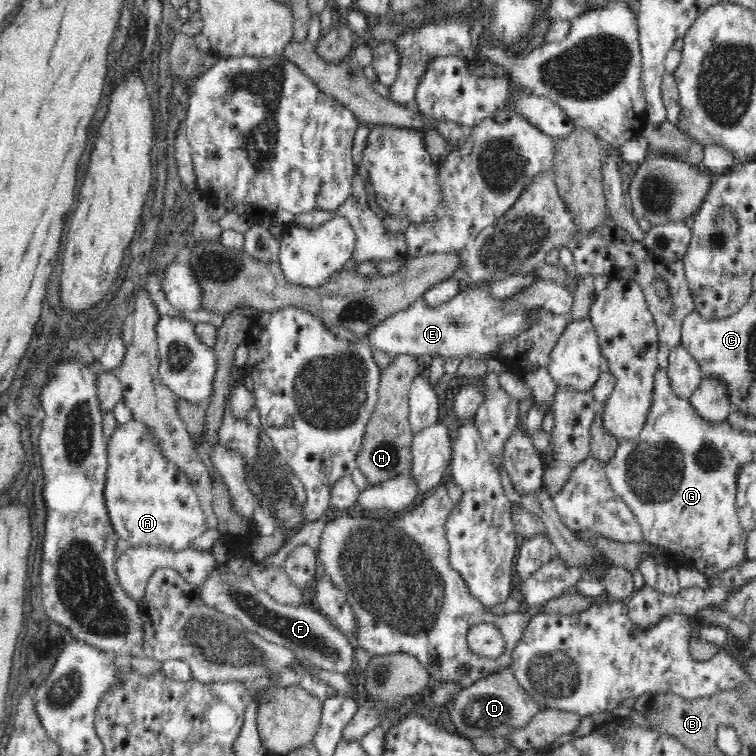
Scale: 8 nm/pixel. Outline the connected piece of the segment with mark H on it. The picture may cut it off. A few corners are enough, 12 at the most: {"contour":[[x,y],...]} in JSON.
{"contour":[[400,354],[378,372],[356,464],[368,486],[413,467],[409,392],[422,372]]}

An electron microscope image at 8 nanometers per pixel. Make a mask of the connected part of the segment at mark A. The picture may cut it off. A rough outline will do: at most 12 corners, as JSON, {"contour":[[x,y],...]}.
{"contour":[[134,421],[110,439],[105,497],[131,546],[208,530],[189,478]]}

